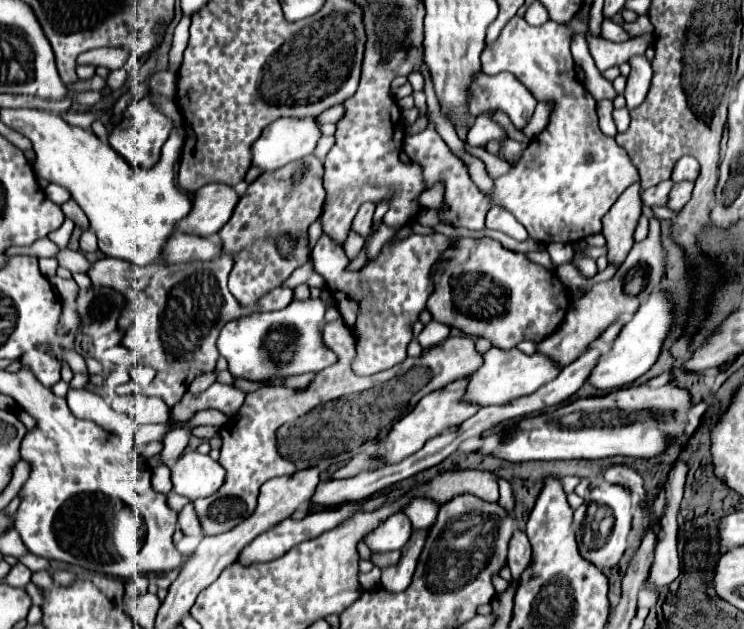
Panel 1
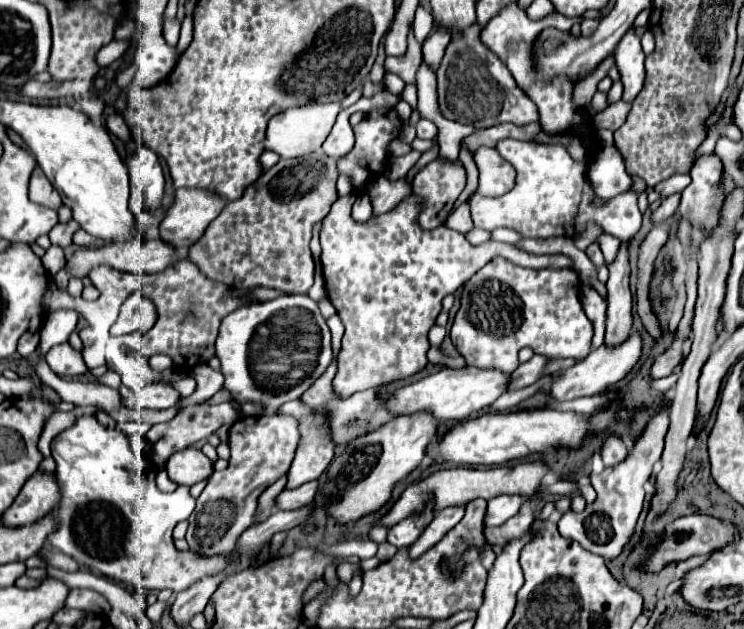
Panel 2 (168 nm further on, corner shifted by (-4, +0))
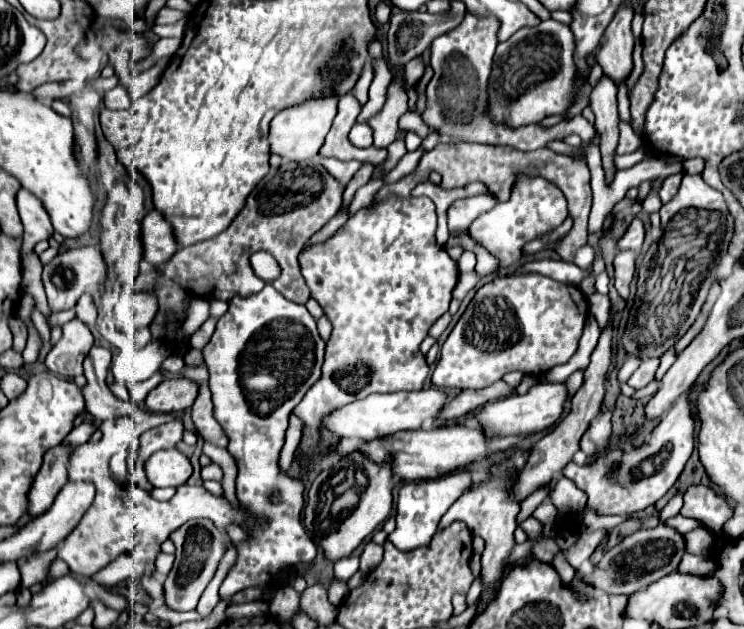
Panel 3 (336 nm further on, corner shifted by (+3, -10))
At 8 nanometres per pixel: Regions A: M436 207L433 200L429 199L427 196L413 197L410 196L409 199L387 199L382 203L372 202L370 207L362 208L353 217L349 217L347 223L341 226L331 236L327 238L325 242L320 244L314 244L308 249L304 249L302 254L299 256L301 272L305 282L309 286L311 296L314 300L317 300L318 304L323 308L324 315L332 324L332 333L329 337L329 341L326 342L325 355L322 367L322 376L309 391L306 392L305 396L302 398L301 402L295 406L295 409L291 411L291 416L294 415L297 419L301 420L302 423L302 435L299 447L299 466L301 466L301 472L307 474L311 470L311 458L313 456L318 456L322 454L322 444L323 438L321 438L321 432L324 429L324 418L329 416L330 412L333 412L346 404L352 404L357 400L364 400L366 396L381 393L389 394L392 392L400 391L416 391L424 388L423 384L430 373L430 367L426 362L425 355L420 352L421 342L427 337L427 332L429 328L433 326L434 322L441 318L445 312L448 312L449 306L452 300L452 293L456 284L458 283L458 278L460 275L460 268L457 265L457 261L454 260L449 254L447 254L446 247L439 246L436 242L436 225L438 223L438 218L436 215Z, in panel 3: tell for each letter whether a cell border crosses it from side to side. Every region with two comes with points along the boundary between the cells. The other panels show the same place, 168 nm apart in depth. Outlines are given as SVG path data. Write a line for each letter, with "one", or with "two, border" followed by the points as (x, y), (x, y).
A: one

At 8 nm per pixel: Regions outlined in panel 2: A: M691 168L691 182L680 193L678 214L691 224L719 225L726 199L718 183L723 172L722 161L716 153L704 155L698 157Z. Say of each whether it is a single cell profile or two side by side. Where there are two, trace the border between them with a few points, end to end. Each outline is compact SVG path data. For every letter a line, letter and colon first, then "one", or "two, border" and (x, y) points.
A: one

